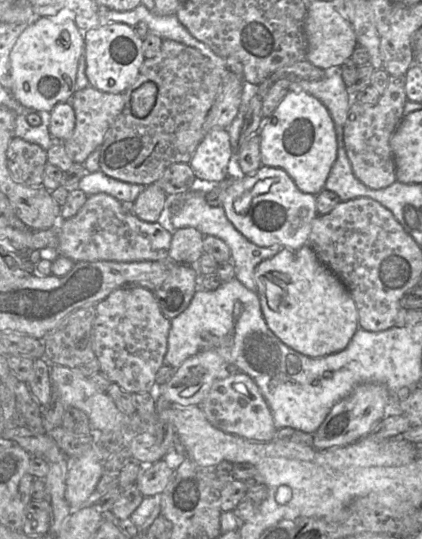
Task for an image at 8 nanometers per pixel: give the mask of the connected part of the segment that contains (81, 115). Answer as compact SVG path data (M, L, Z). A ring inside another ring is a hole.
M89 85L75 91L70 103L75 113L75 127L72 135L62 144L72 162L83 164L87 157L102 145L105 134L124 107L124 96L123 93L105 93Z

